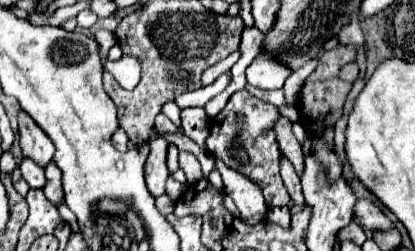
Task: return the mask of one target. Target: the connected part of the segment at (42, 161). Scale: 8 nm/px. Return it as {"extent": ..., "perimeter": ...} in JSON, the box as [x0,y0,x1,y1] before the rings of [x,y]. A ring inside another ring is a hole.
{"extent":[19,112,53,168],"perimeter":[[[25,112],[19,114],[19,136],[25,158],[31,158],[41,168],[45,168],[53,160],[53,142],[49,140],[49,136],[45,136],[45,132],[41,132],[35,120],[29,120],[29,116],[25,116]]]}

